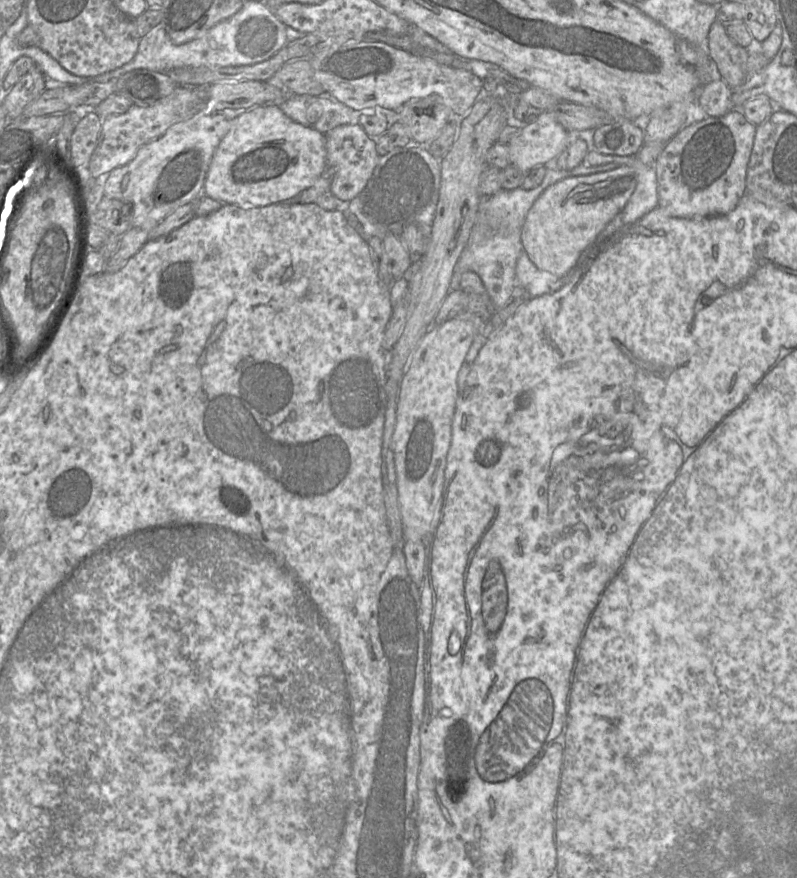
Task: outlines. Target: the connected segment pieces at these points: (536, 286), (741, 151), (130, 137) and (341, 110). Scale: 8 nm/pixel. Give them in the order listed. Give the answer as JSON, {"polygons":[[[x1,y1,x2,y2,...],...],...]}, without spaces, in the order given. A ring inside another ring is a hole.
{"polygons":[[[523,250,516,263,516,280,517,285,524,287,531,298,534,298,559,290,571,280,571,272,556,276,540,270]],[[741,109,721,117,706,117,681,129,665,145,655,161,658,207,679,218,705,218,731,212,745,196,747,166,752,153,757,126,747,120]],[[177,86,168,96,148,107,132,105,125,113,102,119,96,148,88,162,92,177,104,178,110,171,129,163,143,145,161,137,172,125,194,117,207,103,209,87]],[[289,94,279,107,293,121,322,134,339,125,356,123,355,111,329,96]]]}

